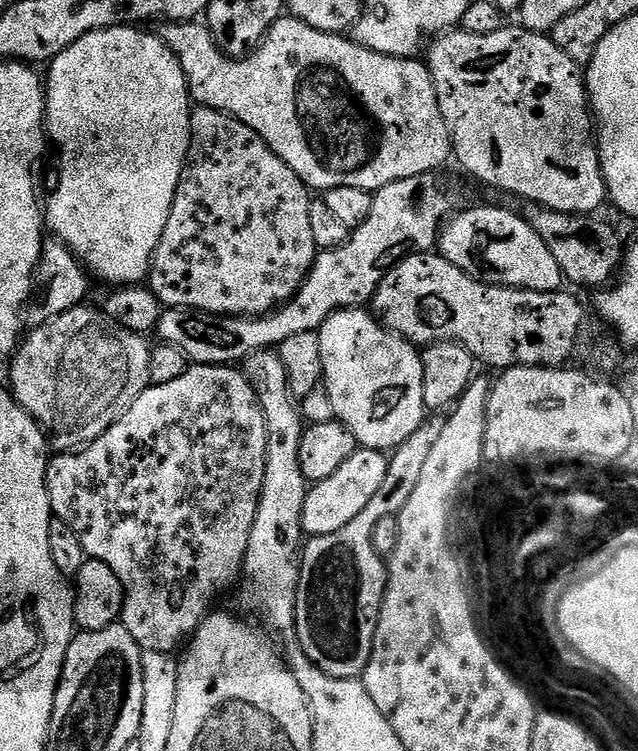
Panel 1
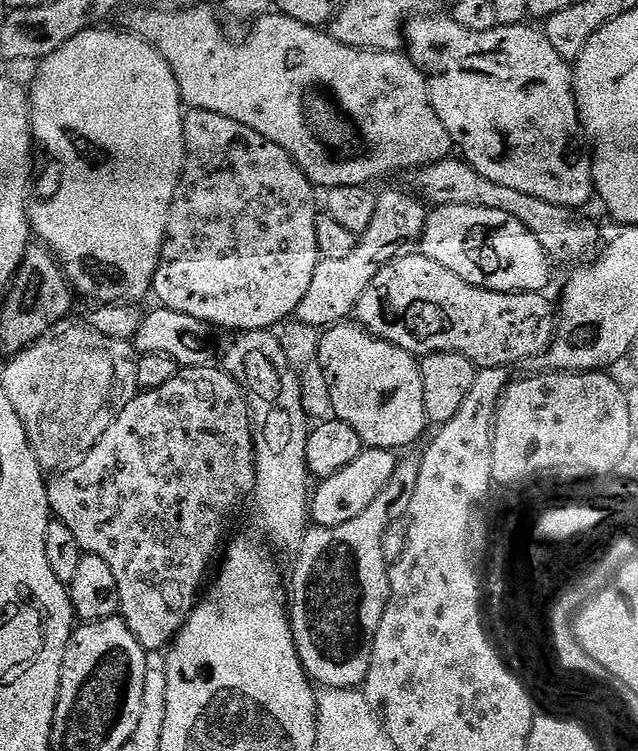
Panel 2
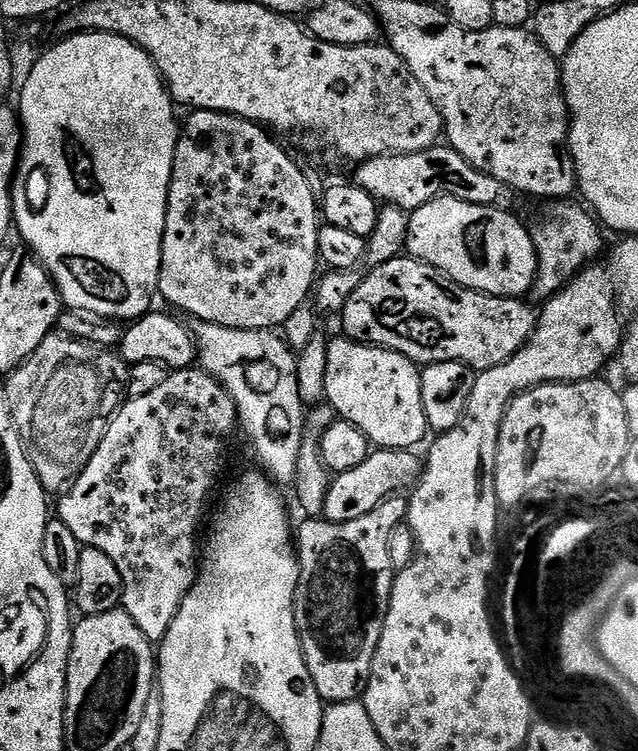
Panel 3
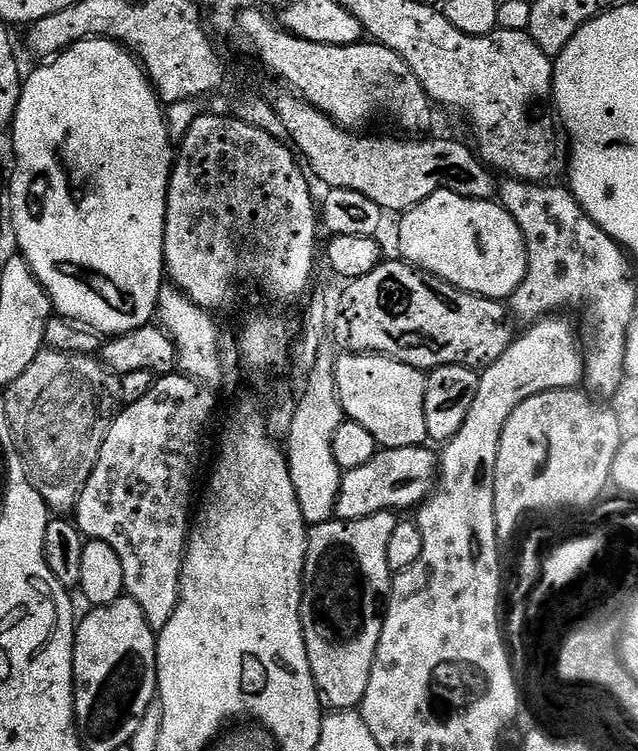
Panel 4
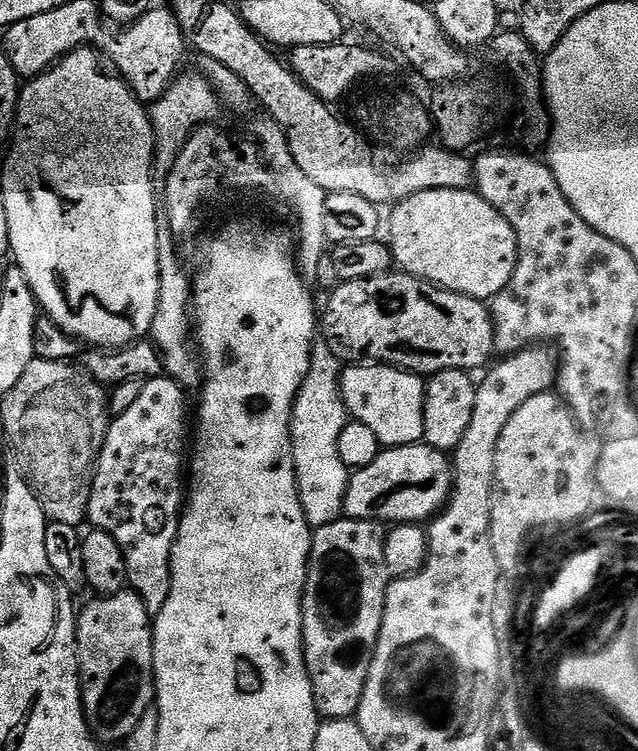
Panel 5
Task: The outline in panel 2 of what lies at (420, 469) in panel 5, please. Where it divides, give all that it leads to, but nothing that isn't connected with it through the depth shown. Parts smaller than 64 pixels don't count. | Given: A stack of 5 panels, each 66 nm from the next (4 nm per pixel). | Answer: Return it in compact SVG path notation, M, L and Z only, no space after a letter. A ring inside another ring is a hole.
M365 447L360 456L346 466L346 470L338 470L338 474L315 485L310 496L311 523L318 528L333 528L342 526L342 522L350 522L350 518L358 518L358 514L362 514L362 510L366 510L366 506L370 506L370 502L382 494L386 482L396 476L397 467L398 456L395 451Z

